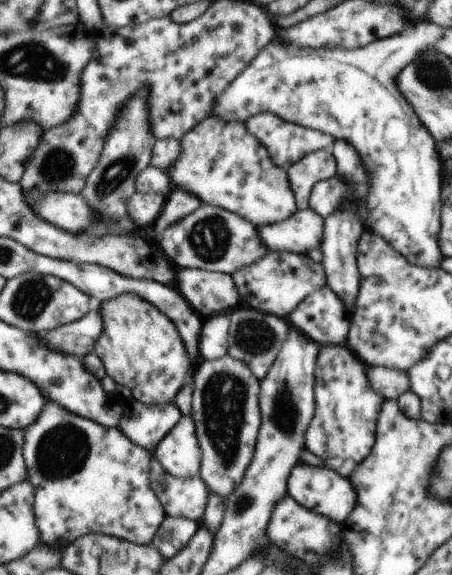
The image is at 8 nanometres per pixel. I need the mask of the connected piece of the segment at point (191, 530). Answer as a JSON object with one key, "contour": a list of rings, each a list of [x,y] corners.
{"contour":[[[167,516],[160,524],[151,545],[164,558],[172,558],[192,540],[200,525],[201,523],[192,519]]]}

